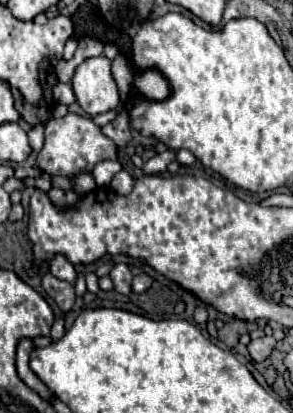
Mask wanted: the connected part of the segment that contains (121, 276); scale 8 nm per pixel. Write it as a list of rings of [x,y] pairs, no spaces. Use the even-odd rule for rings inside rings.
[[[115,264],[109,276],[111,276],[111,280],[113,280],[113,284],[115,284],[115,290],[117,290],[119,294],[131,294],[133,274],[129,272],[127,264]]]

